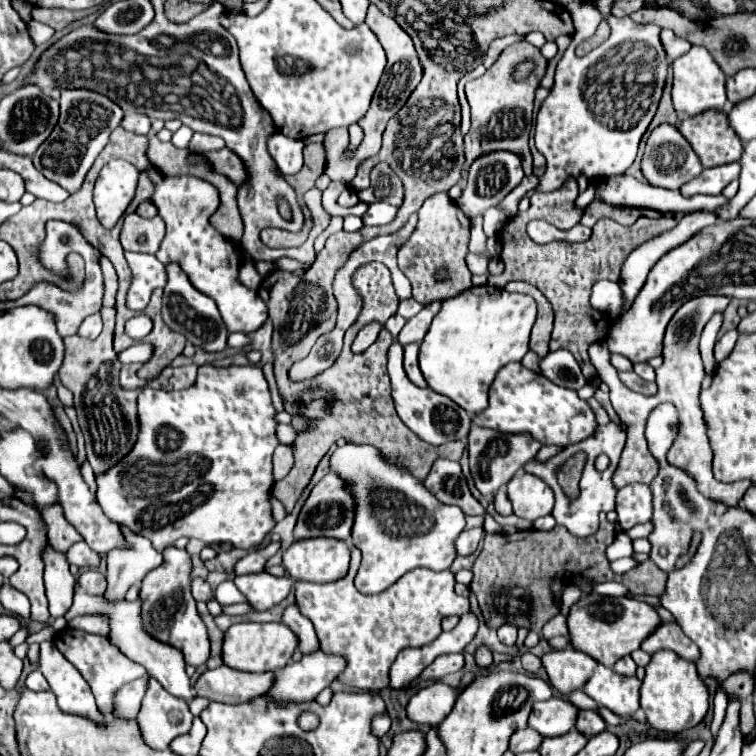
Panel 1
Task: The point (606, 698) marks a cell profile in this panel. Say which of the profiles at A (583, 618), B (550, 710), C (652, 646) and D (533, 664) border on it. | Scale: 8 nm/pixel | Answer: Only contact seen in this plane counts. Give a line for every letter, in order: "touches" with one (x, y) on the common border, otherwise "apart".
A: touches (605, 665)
B: apart
C: apart
D: apart

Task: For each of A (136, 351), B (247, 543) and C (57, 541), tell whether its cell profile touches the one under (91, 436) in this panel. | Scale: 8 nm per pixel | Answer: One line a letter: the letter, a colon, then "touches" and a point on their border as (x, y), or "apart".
A: touches (117, 359)
B: touches (134, 442)
C: apart

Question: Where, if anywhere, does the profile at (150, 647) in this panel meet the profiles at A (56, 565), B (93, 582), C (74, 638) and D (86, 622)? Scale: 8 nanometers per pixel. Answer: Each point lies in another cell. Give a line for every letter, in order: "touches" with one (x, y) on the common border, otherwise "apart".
A: touches (71, 601)
B: touches (88, 593)
C: touches (128, 657)
D: touches (95, 613)

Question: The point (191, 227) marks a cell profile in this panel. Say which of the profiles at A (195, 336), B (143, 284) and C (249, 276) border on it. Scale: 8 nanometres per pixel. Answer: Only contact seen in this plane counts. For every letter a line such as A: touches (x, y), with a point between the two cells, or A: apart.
A: touches (201, 292)
B: touches (159, 259)
C: touches (240, 282)

